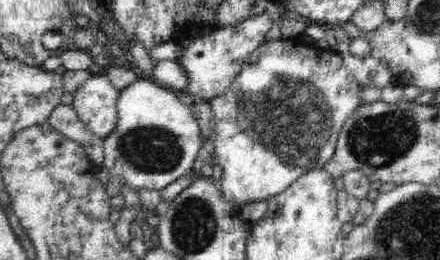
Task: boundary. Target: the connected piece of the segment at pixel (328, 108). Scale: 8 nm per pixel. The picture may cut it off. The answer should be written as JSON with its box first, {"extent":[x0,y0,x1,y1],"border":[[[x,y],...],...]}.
{"extent":[208,37,362,210],"border":[[[282,37],[260,43],[260,46],[252,54],[249,54],[249,57],[244,61],[242,68],[240,68],[228,90],[224,94],[208,100],[215,122],[215,139],[213,140],[215,146],[214,152],[216,152],[215,158],[224,171],[222,180],[218,184],[225,201],[229,204],[235,204],[235,207],[238,207],[239,210],[242,206],[252,202],[268,202],[270,198],[274,198],[280,192],[284,192],[302,174],[312,172],[312,169],[316,167],[324,167],[326,162],[335,153],[337,138],[345,120],[358,108],[358,105],[362,104],[359,95],[361,88],[362,86],[356,82],[354,75],[347,69],[341,54],[332,50],[316,48],[315,46],[302,46],[302,44],[297,44],[293,39]]]}

